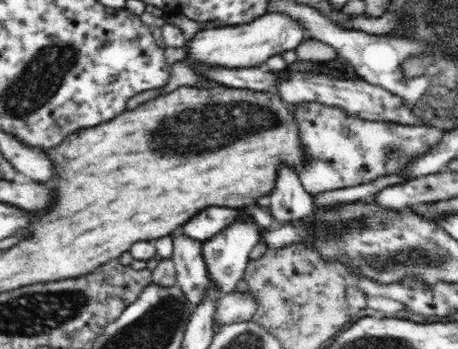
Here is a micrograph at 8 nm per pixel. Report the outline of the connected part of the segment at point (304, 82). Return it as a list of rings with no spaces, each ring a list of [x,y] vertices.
[[[277,71],[277,77],[279,77],[279,82],[275,84],[275,91],[281,95],[281,100],[287,102],[292,107],[293,104],[299,102],[318,102],[319,104],[324,104],[325,106],[333,106],[343,109],[345,112],[349,113],[353,117],[359,117],[359,119],[365,121],[383,122],[399,125],[423,125],[422,119],[417,117],[413,113],[413,109],[407,107],[405,99],[401,96],[397,96],[389,90],[369,84],[367,81],[359,78],[345,79],[336,78],[335,76],[330,76],[329,74],[323,73],[313,73],[309,72],[305,74],[301,71]]]

